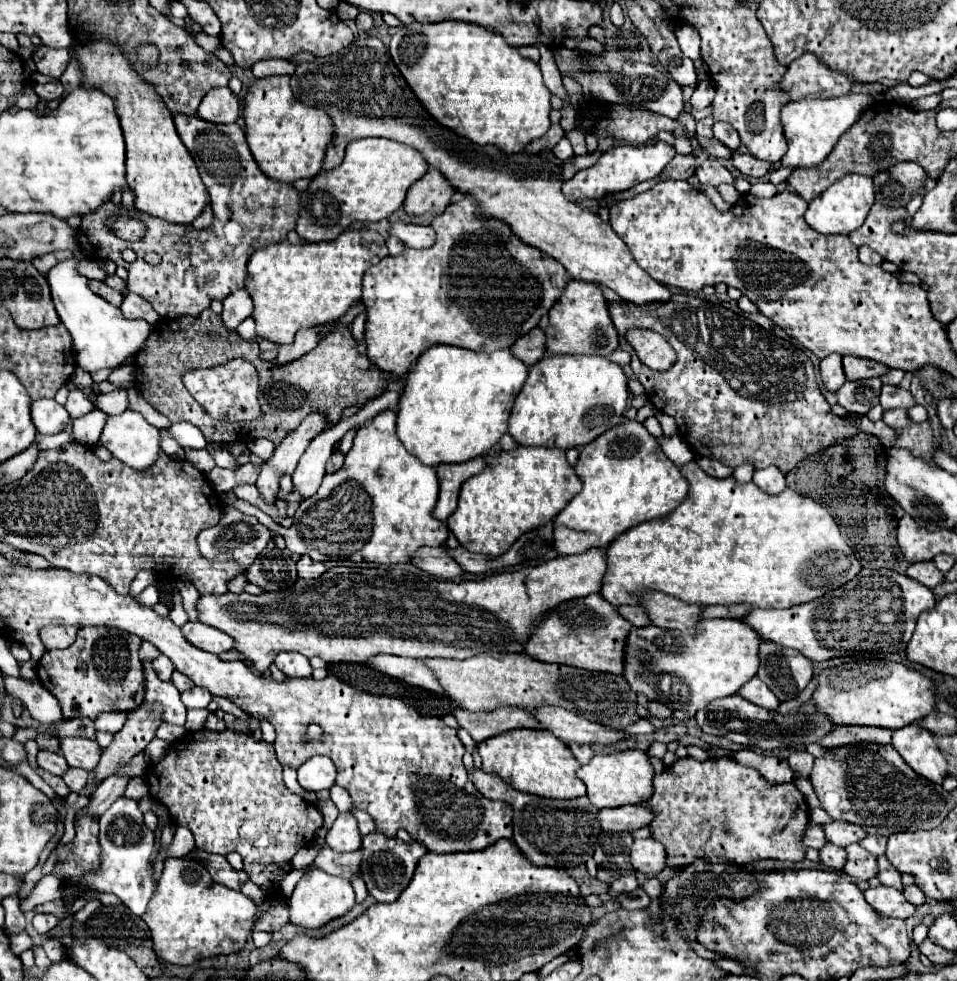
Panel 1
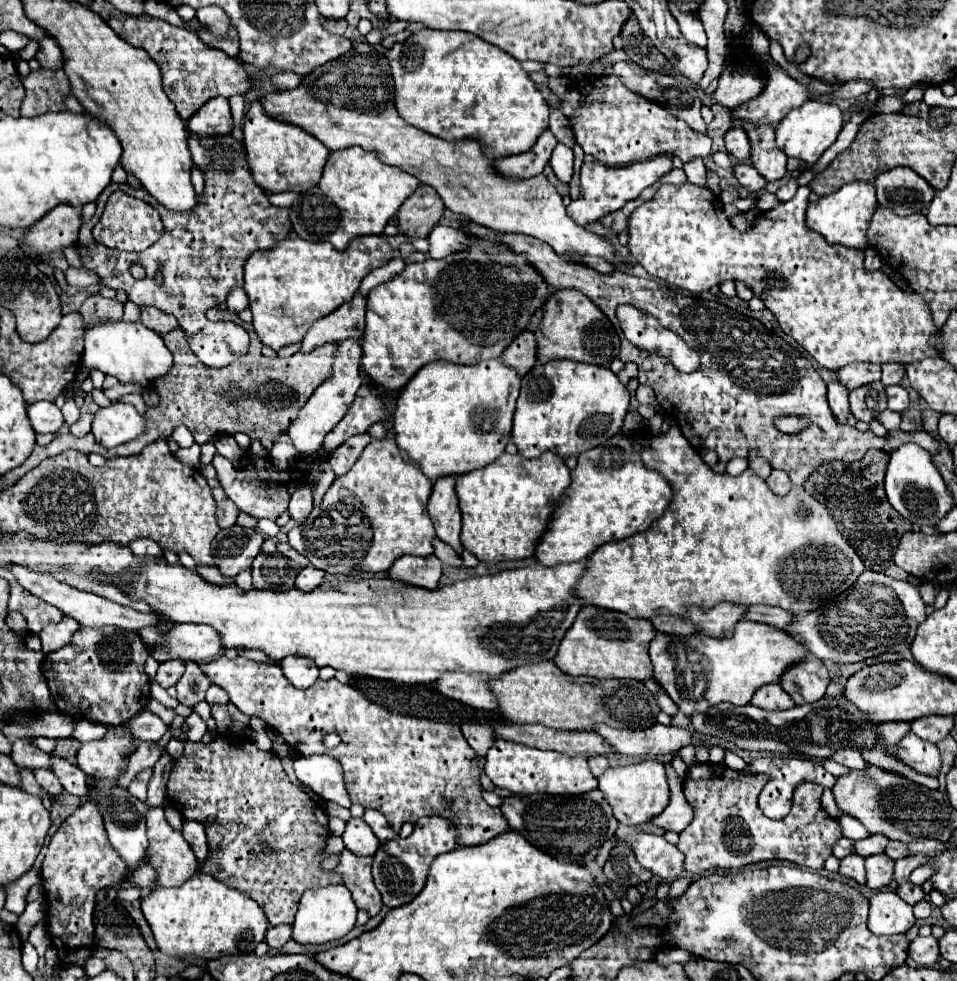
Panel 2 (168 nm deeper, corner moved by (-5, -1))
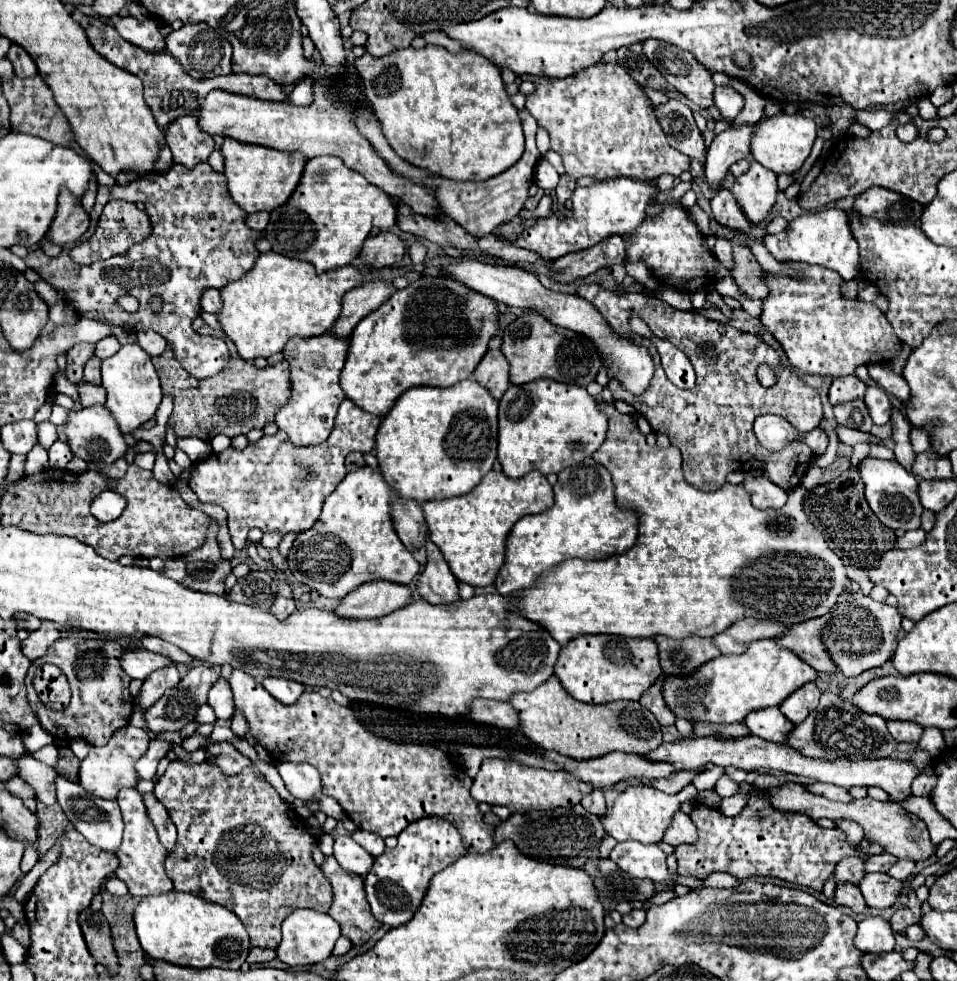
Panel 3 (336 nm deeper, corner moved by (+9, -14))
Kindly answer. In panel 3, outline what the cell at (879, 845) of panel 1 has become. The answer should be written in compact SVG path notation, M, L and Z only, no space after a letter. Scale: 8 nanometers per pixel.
M898 861L896 865L890 867L888 875L892 875L898 881L906 881L914 871L916 871L916 863L912 863L912 861Z

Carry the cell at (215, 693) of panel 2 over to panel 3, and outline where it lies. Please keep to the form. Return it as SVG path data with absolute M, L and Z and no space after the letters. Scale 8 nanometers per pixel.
M220 677L220 681L210 689L208 703L214 709L218 719L232 719L234 715L234 699L232 699L232 689L226 679Z

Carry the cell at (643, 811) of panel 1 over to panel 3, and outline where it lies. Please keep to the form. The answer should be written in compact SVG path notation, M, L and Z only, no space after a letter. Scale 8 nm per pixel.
M678 811L674 815L674 821L672 821L670 829L664 835L664 841L678 847L678 845L696 843L696 835L698 835L698 831L696 831L696 825L692 823L692 819L686 813Z

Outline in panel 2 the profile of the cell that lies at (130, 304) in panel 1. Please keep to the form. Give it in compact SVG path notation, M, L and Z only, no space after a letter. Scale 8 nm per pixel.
M140 306L140 322L154 330L156 334L166 334L170 330L174 330L178 326L176 318L158 310L158 308L152 308L152 306Z

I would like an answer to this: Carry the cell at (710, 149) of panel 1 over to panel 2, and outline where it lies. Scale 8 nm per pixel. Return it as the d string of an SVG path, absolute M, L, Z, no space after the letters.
M608 68L600 78L574 84L564 100L552 96L552 108L558 108L572 122L576 142L586 154L610 166L624 166L636 160L648 160L658 154L674 154L682 162L712 154L712 138L698 134L686 122L668 114L662 106L632 94Z

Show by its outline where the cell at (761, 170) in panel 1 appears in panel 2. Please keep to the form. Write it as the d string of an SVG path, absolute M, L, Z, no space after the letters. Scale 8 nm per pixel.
M736 164L734 166L734 174L738 178L738 182L748 188L750 192L758 192L764 188L766 180L758 174L758 170L754 170L750 164Z

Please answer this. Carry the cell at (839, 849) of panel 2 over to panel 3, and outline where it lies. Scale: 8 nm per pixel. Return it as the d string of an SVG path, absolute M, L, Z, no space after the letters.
M846 857L836 865L834 877L838 883L850 883L860 885L860 879L864 879L864 861L860 857Z

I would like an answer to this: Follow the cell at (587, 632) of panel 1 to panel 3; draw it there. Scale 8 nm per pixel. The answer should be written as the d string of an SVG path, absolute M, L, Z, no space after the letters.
M584 635L572 639L560 651L554 667L564 689L584 703L610 703L610 701L640 701L640 697L660 677L660 657L654 639L626 639L616 635Z

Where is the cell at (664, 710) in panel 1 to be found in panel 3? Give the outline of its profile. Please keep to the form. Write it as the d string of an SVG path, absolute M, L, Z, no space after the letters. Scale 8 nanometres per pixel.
M656 681L656 683L644 693L644 697L640 699L640 703L642 703L644 707L648 707L662 725L674 725L676 715L672 715L672 711L668 711L668 705L664 703L660 681Z

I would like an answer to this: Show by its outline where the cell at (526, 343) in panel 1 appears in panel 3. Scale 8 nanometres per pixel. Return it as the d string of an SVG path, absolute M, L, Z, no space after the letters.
M500 349L488 351L484 359L478 363L476 371L472 373L472 379L478 381L482 387L486 387L494 399L500 399L510 387L508 361L502 355L502 351Z

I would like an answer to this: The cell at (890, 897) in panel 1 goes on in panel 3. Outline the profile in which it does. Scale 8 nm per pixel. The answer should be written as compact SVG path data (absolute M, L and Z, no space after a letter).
M868 917L858 923L854 947L862 953L894 951L894 931L882 917Z

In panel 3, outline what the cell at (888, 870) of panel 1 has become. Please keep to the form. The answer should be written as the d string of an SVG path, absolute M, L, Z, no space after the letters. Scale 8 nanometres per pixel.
M898 909L896 913L894 913L894 917L892 917L892 929L896 931L896 933L906 933L906 929L910 927L910 925L914 925L914 923L918 923L918 917L910 911L910 909Z

